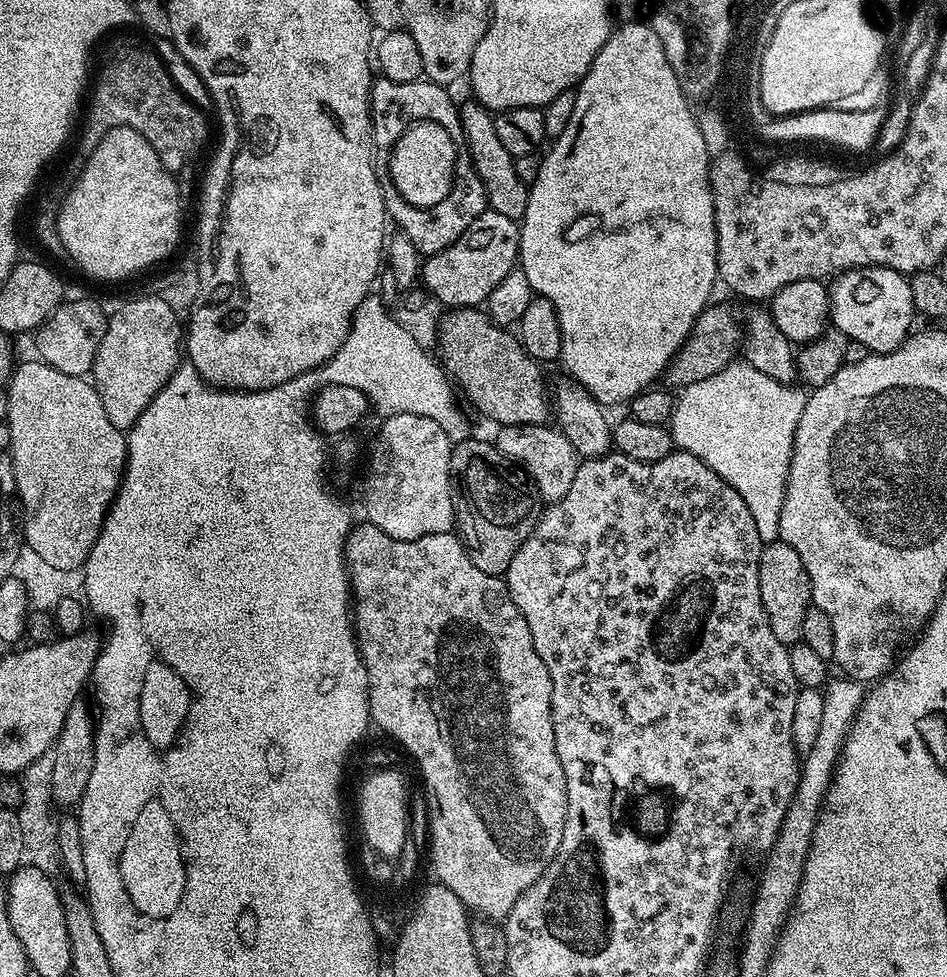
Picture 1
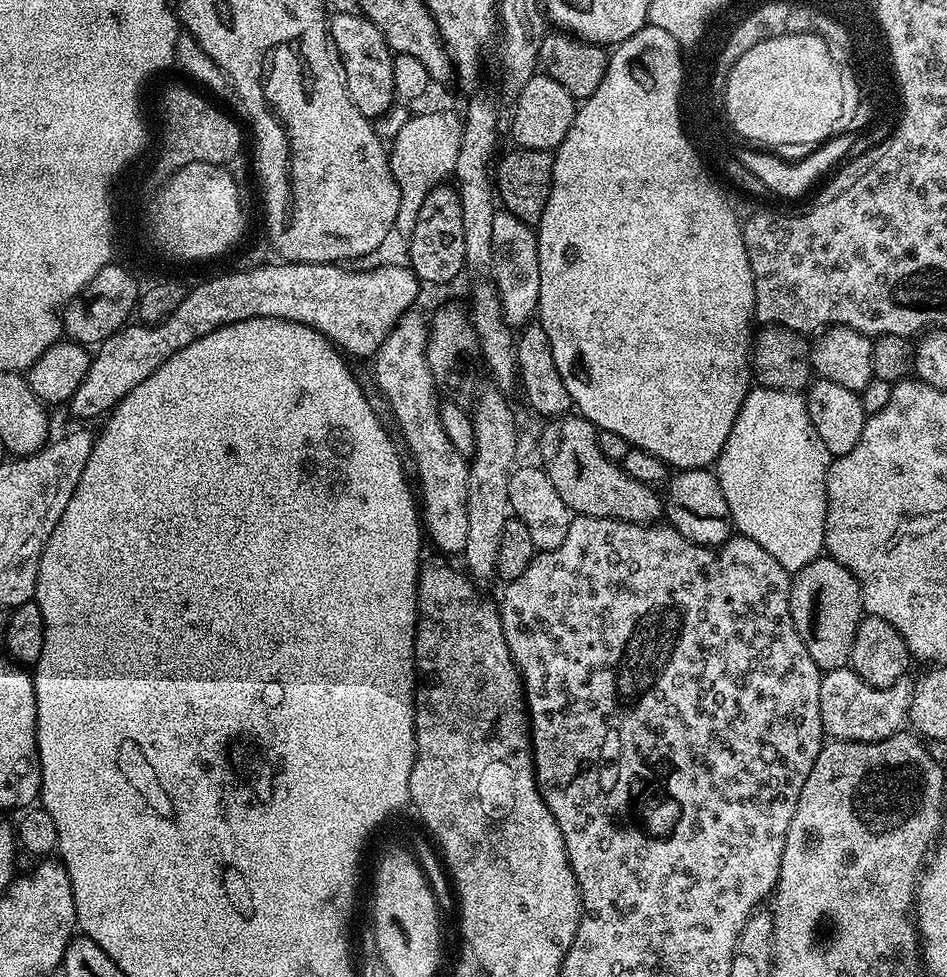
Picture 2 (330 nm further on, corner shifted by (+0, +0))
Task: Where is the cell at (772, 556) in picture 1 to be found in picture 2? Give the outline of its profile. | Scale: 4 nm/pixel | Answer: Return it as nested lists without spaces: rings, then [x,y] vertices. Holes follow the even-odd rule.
[[[827,554],[802,566],[802,570],[791,573],[790,618],[794,618],[794,630],[802,638],[802,646],[820,668],[821,673],[849,667],[854,650],[854,634],[865,615],[864,603],[860,597],[860,583]]]

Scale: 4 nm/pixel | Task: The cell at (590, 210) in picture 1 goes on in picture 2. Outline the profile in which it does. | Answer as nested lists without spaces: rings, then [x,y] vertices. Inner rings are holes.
[[[647,23],[642,30],[638,30],[630,38],[626,38],[621,44],[611,49],[606,66],[606,74],[598,85],[598,90],[583,101],[576,109],[576,117],[566,130],[566,138],[555,148],[552,158],[552,185],[550,186],[550,198],[546,198],[546,210],[542,210],[542,218],[536,228],[536,241],[538,242],[538,266],[540,267],[540,306],[538,309],[538,323],[546,330],[546,338],[550,338],[550,350],[554,350],[554,366],[558,366],[558,374],[562,374],[562,382],[566,390],[570,390],[570,398],[575,411],[584,416],[592,424],[595,424],[600,432],[613,432],[622,434],[629,446],[641,448],[668,464],[669,469],[683,470],[686,468],[708,468],[715,465],[720,456],[722,446],[726,446],[726,438],[730,438],[730,430],[734,426],[734,418],[738,418],[738,410],[742,410],[742,402],[746,398],[748,389],[753,387],[754,377],[750,357],[752,355],[752,342],[754,339],[754,317],[756,315],[756,291],[754,290],[754,274],[750,270],[750,258],[746,254],[744,245],[744,229],[742,221],[734,216],[728,205],[728,196],[722,192],[721,185],[707,184],[703,176],[699,176],[696,169],[695,158],[690,158],[690,150],[694,147],[693,141],[684,140],[686,132],[685,121],[681,113],[681,93],[686,84],[686,72],[684,76],[684,64],[680,61],[682,51],[679,42],[666,30]]]

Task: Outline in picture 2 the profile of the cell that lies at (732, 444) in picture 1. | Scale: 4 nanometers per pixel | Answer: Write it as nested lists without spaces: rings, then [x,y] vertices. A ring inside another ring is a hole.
[[[759,386],[748,389],[714,471],[730,506],[733,529],[758,542],[790,574],[824,552],[829,463],[826,442],[818,438],[801,393]]]

